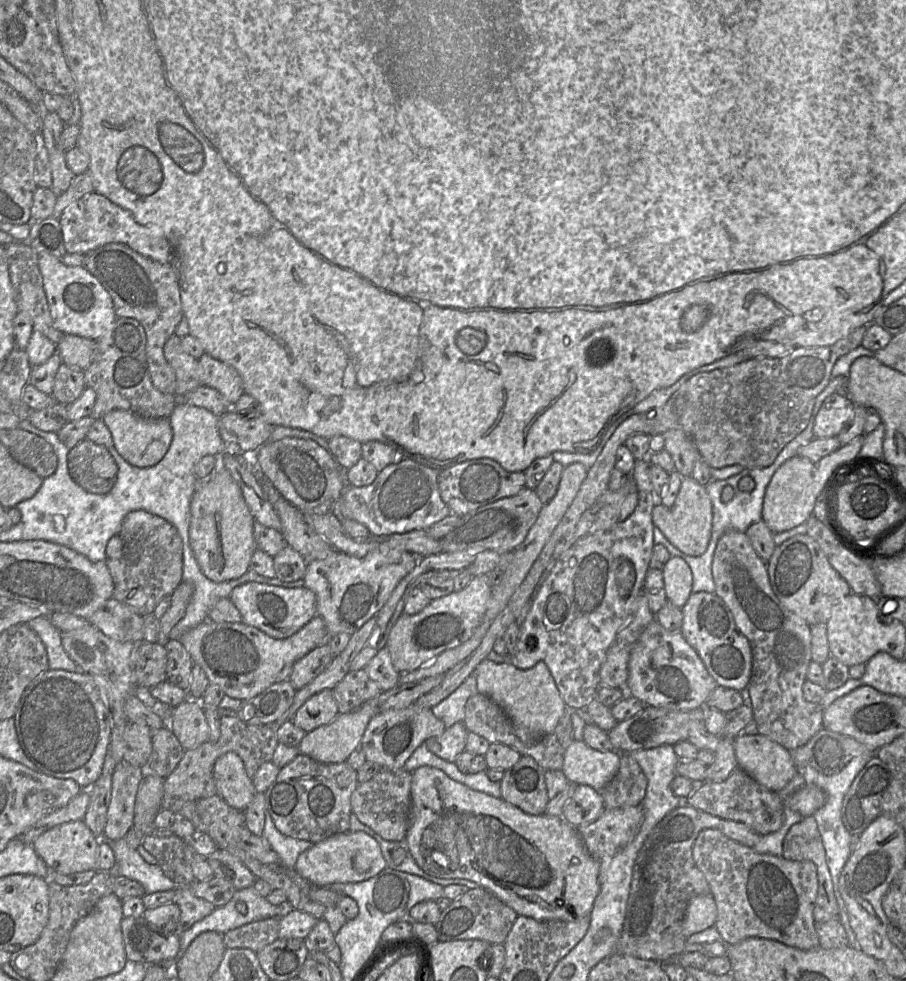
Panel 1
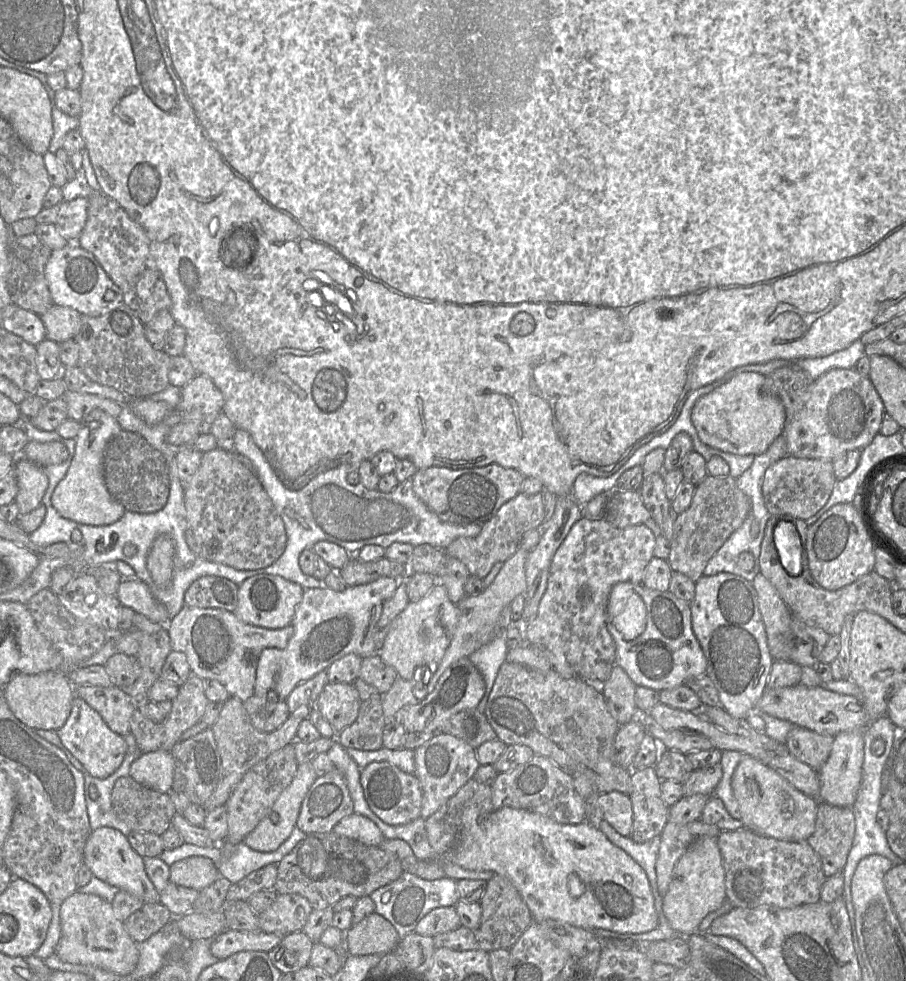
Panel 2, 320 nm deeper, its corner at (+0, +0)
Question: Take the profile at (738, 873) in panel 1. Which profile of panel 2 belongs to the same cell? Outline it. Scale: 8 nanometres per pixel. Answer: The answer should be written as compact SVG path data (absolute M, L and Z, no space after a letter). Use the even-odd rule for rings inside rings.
M745 827L722 830L717 837L725 872L726 899L738 908L794 908L820 900L826 879L818 854L807 841L786 841Z

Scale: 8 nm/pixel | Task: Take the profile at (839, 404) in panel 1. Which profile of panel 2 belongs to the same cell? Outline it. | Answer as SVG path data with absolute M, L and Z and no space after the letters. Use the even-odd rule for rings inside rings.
M855 368L832 369L793 401L793 413L786 417L782 433L787 455L832 461L847 451L862 450L879 433L884 415L884 404L869 376Z

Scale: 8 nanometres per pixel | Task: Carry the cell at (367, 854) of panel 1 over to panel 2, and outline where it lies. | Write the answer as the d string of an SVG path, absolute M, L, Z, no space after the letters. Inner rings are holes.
M355 812L338 822L332 831L370 846L378 847L385 839L374 822Z

